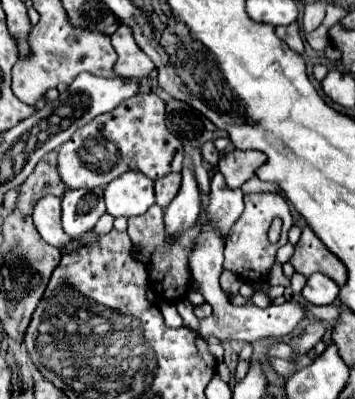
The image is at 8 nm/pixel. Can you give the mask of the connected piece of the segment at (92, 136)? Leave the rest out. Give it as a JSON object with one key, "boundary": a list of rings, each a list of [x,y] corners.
{"boundary":[[[150,92],[120,102],[116,110],[100,114],[76,130],[76,134],[58,148],[58,172],[70,188],[96,188],[106,186],[126,170],[140,170],[152,180],[180,172],[182,156],[182,142],[174,138],[164,124],[164,100]]]}

